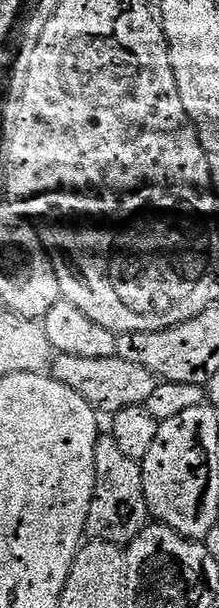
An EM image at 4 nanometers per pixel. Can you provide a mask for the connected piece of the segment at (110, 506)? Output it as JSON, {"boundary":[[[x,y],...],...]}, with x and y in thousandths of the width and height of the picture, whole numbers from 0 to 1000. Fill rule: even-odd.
{"boundary":[[[502,714],[457,715],[434,742],[434,811],[397,847],[393,887],[575,898],[603,895],[676,862],[648,762],[580,752]]]}

